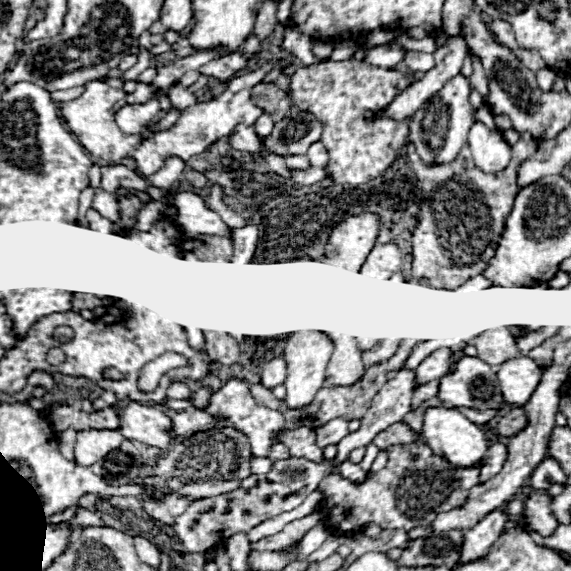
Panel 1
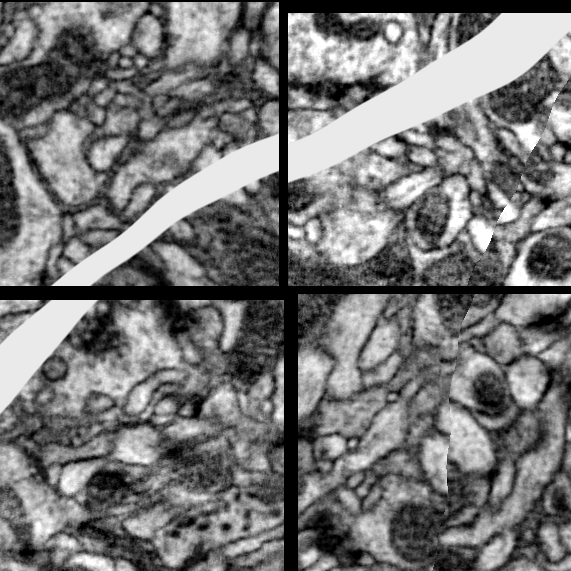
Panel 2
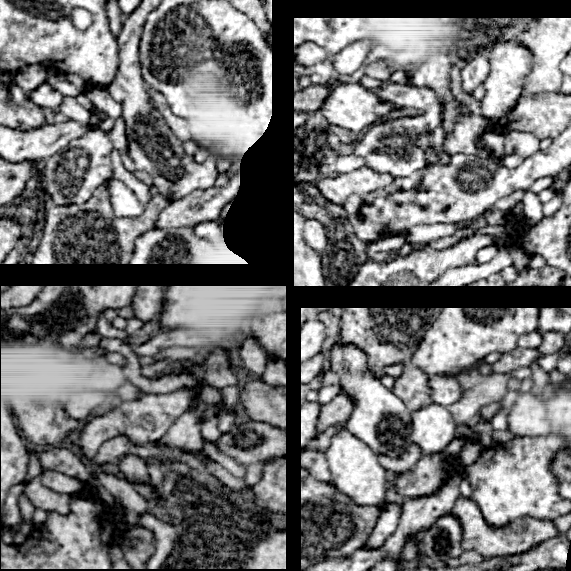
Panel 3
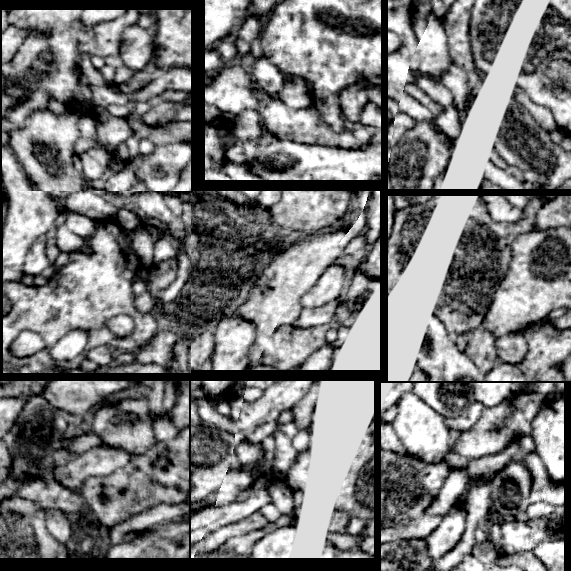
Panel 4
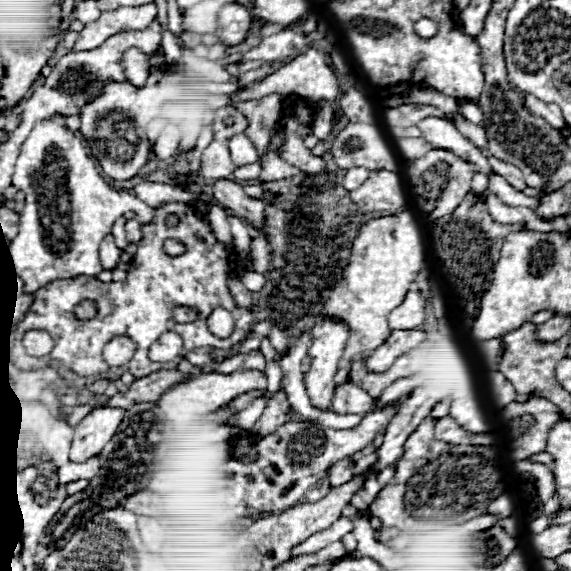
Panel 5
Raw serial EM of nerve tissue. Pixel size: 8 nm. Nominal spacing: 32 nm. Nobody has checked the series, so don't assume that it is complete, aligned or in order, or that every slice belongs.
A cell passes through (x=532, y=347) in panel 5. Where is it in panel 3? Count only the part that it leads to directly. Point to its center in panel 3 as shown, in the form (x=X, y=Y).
(x=478, y=391)

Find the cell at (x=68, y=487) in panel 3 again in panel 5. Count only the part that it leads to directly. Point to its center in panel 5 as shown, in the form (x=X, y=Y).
(x=69, y=210)

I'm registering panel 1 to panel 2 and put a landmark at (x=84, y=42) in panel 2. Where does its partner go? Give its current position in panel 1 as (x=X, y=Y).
(x=116, y=19)

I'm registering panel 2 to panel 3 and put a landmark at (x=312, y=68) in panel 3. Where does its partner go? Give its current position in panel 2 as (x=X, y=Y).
(x=101, y=416)

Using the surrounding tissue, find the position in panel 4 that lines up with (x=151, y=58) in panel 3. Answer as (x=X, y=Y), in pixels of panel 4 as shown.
(x=480, y=42)

